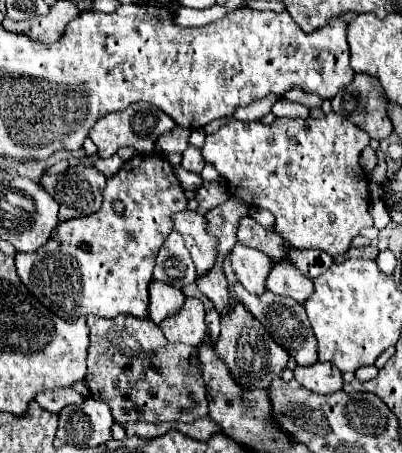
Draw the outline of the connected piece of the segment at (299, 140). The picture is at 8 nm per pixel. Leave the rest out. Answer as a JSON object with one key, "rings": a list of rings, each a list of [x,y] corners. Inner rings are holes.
{"rings":[[[335,112],[325,114],[321,120],[315,120],[315,118],[305,118],[305,120],[301,120],[301,118],[275,118],[275,122],[269,124],[269,126],[265,126],[265,124],[261,124],[261,122],[257,122],[257,120],[255,120],[255,122],[231,120],[231,122],[227,122],[225,126],[221,126],[217,132],[213,132],[213,134],[209,134],[209,136],[205,138],[205,162],[211,164],[211,166],[215,166],[217,172],[227,180],[227,188],[229,188],[229,192],[231,192],[233,196],[241,198],[241,200],[243,200],[245,204],[249,204],[249,206],[257,206],[257,208],[269,210],[269,212],[275,216],[275,220],[277,220],[277,222],[275,222],[275,232],[281,234],[283,240],[287,240],[291,246],[295,246],[295,248],[299,248],[299,250],[303,250],[303,248],[319,248],[319,250],[331,254],[331,256],[339,256],[339,254],[345,254],[345,252],[349,250],[351,240],[353,240],[363,228],[373,226],[373,218],[371,218],[371,214],[369,214],[369,180],[367,180],[365,170],[363,170],[361,164],[359,164],[359,154],[361,154],[361,150],[369,144],[369,140],[371,140],[371,138],[367,136],[365,130],[357,128],[355,124],[347,122],[347,118],[341,118],[341,116],[335,114]]]}

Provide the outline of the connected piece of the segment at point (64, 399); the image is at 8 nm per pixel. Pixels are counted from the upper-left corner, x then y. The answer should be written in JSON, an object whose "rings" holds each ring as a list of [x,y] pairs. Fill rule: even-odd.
{"rings":[[[53,388],[53,390],[45,390],[41,394],[37,394],[35,398],[43,408],[47,408],[49,412],[61,412],[65,406],[71,404],[83,404],[83,400],[87,400],[85,394],[79,394],[73,388]]]}

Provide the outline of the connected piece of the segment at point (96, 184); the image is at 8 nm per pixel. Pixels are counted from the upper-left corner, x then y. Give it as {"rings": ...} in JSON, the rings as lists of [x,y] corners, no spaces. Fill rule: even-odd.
{"rings":[[[79,164],[63,174],[43,176],[41,186],[59,204],[59,220],[71,220],[101,208],[105,176],[95,168]]]}

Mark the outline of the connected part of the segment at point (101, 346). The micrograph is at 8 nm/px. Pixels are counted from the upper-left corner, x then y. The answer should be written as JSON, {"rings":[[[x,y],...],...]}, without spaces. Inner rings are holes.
{"rings":[[[87,316],[87,326],[91,332],[91,346],[87,356],[87,376],[85,386],[89,388],[91,398],[103,400],[109,404],[113,418],[121,424],[127,422],[193,422],[197,418],[207,416],[207,390],[199,372],[199,356],[197,348],[171,344],[159,326],[151,320],[139,320],[133,316],[115,316],[115,318],[95,318]]]}

